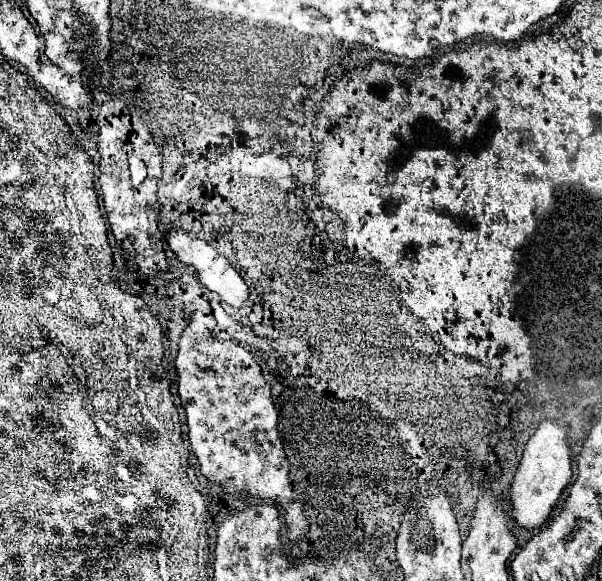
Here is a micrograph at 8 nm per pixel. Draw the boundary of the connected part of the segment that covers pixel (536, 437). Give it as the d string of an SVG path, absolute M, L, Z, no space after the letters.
M543 420L535 434L529 438L519 470L511 484L511 504L513 520L519 528L539 528L551 514L561 492L571 482L571 444L567 430L555 420Z

